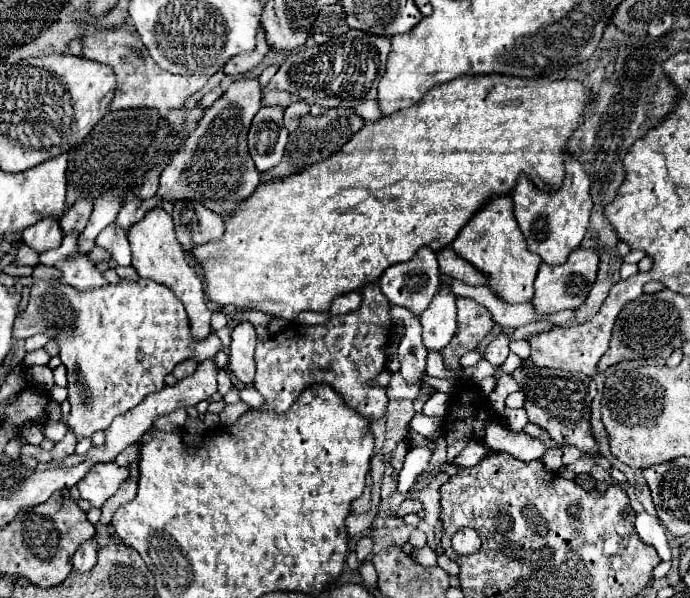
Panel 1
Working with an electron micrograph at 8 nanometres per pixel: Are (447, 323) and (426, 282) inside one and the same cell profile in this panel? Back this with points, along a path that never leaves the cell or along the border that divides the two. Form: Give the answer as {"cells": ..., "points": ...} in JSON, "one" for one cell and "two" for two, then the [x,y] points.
{"cells":"two","points":[[418,318],[420,318],[420,316],[429,308],[429,305],[431,304],[433,297],[437,295],[437,293],[442,289],[443,284]]}

